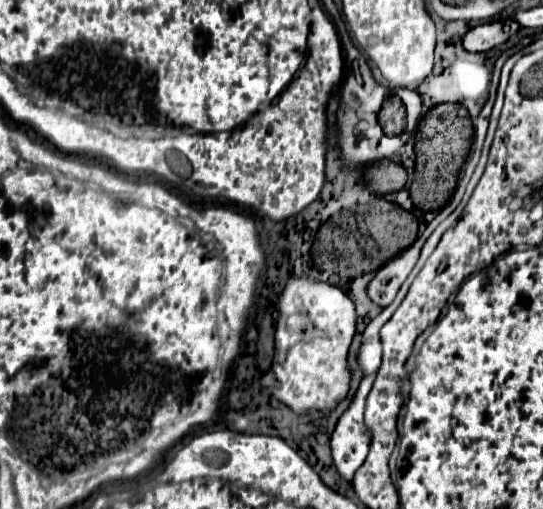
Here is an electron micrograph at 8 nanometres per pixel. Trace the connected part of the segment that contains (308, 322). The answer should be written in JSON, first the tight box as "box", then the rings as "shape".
{"box":[260,278,356,414],"shape":[[[290,278],[280,294],[274,362],[260,378],[261,388],[268,388],[276,400],[290,406],[296,414],[310,408],[334,408],[334,404],[348,392],[350,372],[346,368],[346,354],[354,330],[356,312],[346,292],[324,282]]]}

